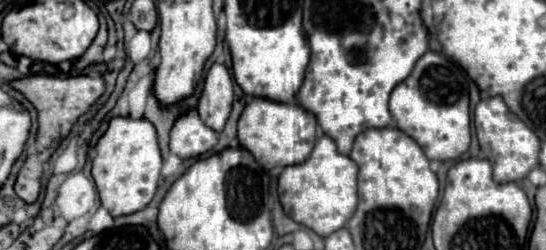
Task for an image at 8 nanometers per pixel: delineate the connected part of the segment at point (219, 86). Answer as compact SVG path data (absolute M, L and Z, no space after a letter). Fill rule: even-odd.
M213 64L207 70L203 90L199 96L199 116L201 120L213 128L215 132L221 132L233 104L233 80L225 64Z

